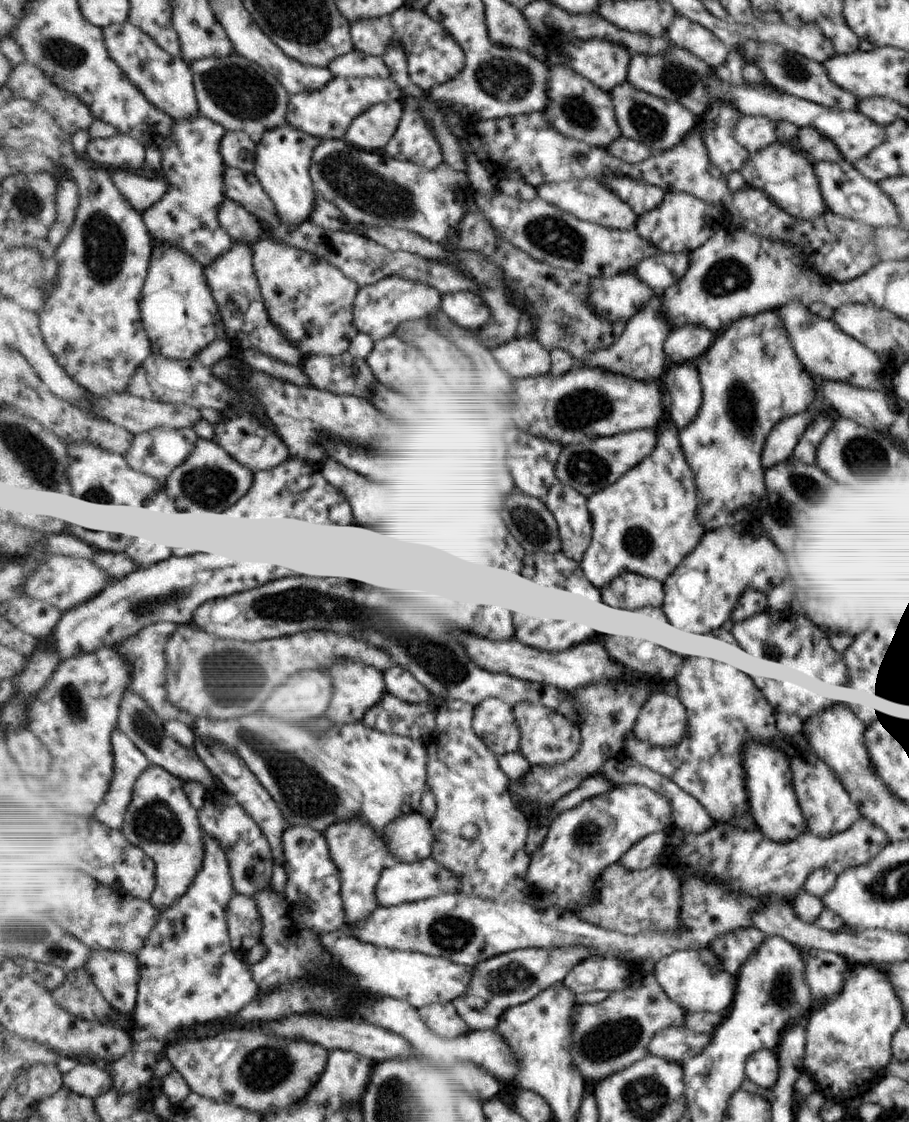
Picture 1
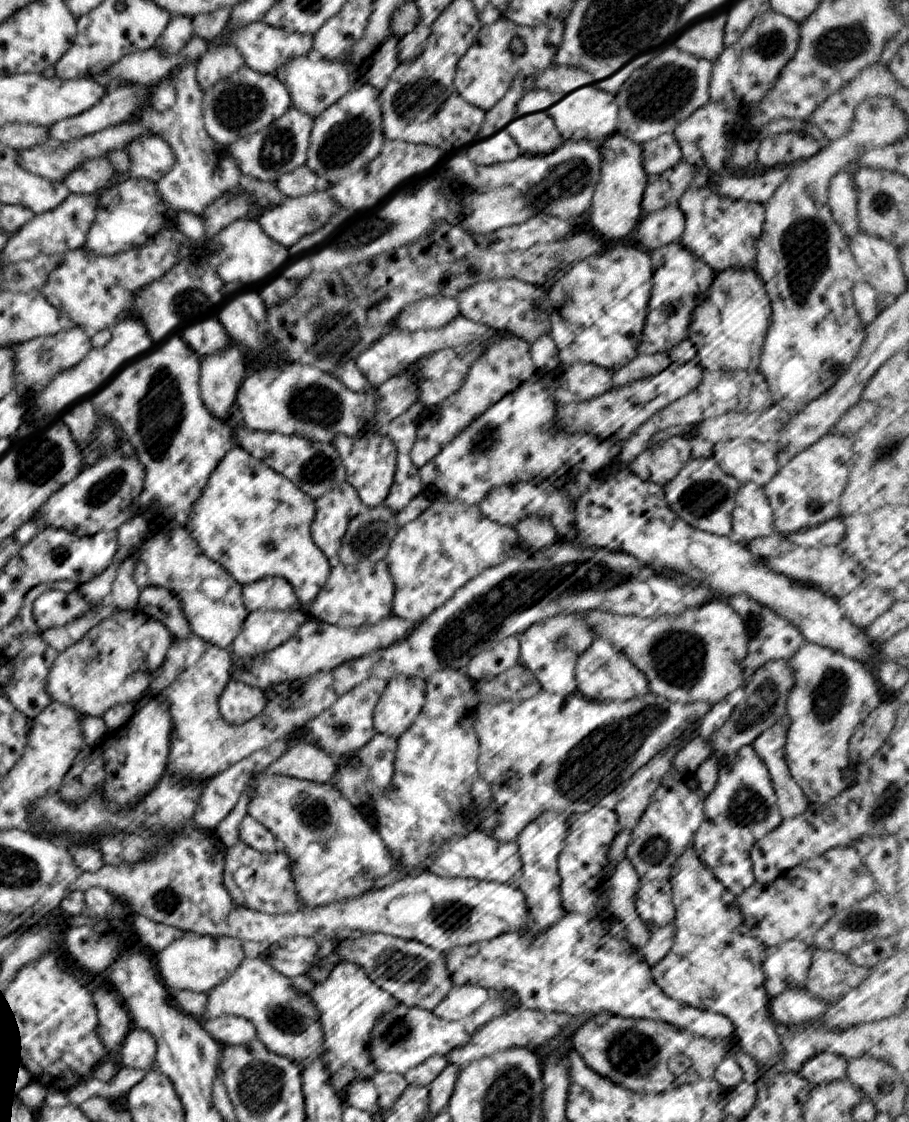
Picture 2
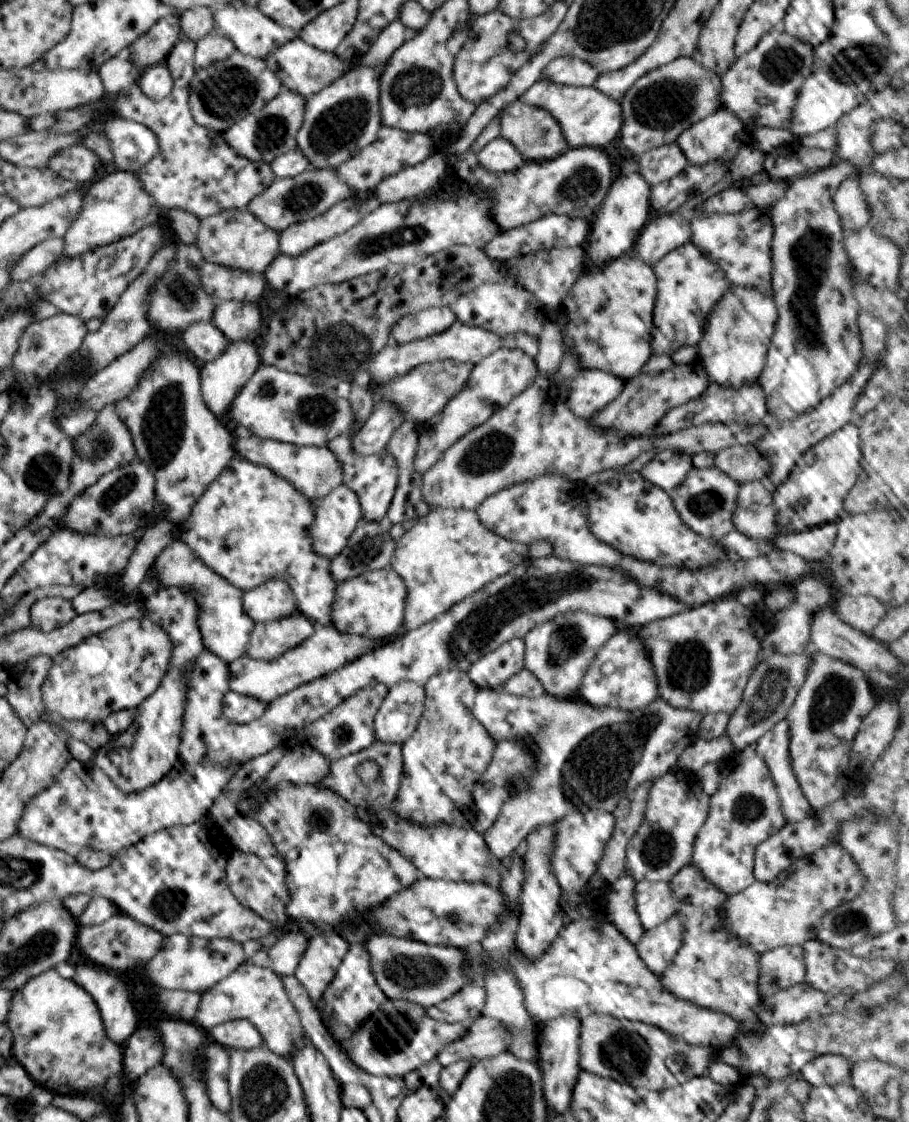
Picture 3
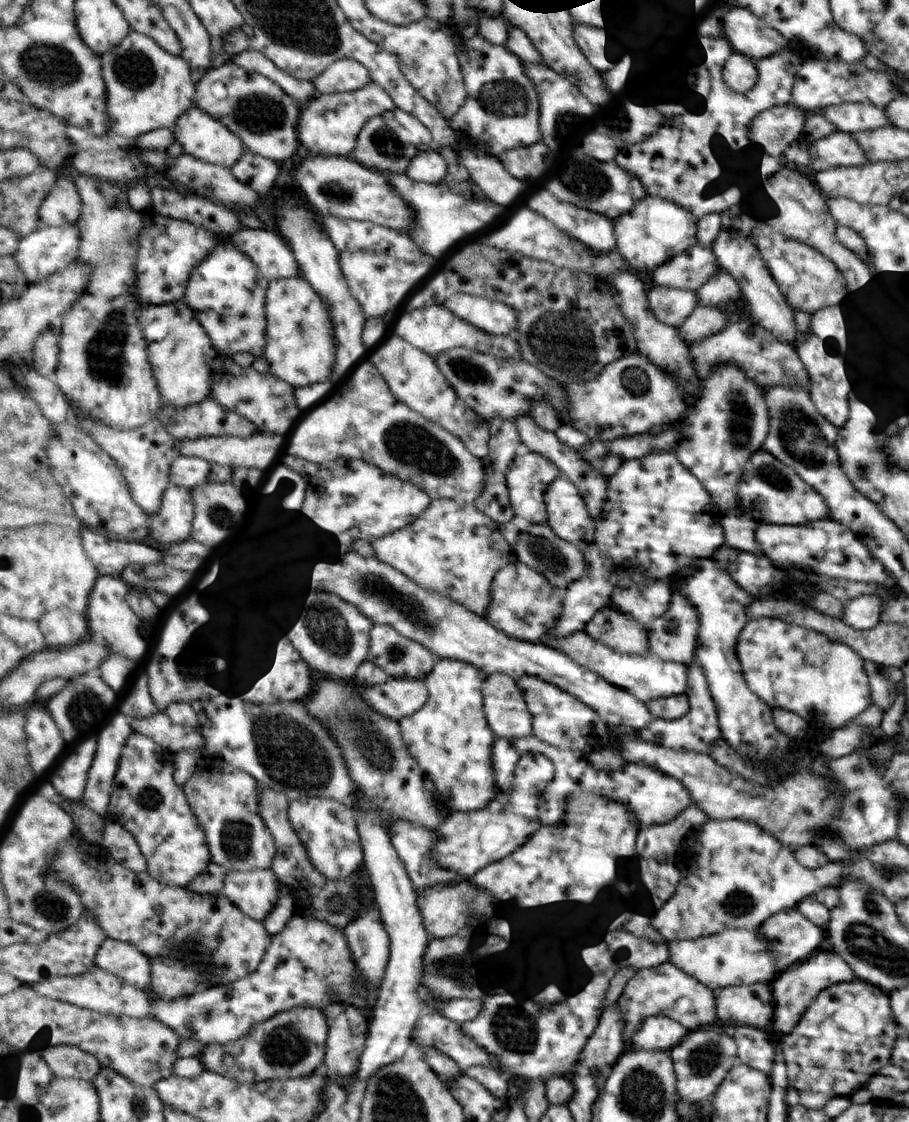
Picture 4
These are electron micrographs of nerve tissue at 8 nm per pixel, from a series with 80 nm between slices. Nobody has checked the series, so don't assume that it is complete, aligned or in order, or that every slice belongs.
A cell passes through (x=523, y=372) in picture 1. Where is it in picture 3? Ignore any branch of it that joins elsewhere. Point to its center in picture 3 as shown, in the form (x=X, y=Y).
(x=463, y=343)

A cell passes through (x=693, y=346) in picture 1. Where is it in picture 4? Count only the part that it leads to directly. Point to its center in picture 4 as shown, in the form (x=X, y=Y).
(x=702, y=321)

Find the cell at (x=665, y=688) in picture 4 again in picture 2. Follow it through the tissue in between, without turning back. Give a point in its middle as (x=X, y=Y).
(x=316, y=647)

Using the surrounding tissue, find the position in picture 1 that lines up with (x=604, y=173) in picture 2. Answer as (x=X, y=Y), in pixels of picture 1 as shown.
(x=302, y=170)

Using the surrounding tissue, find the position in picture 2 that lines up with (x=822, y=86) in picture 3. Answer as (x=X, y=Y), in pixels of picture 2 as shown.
(x=811, y=67)

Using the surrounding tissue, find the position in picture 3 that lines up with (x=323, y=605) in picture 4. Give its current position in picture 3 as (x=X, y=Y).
(x=571, y=617)

